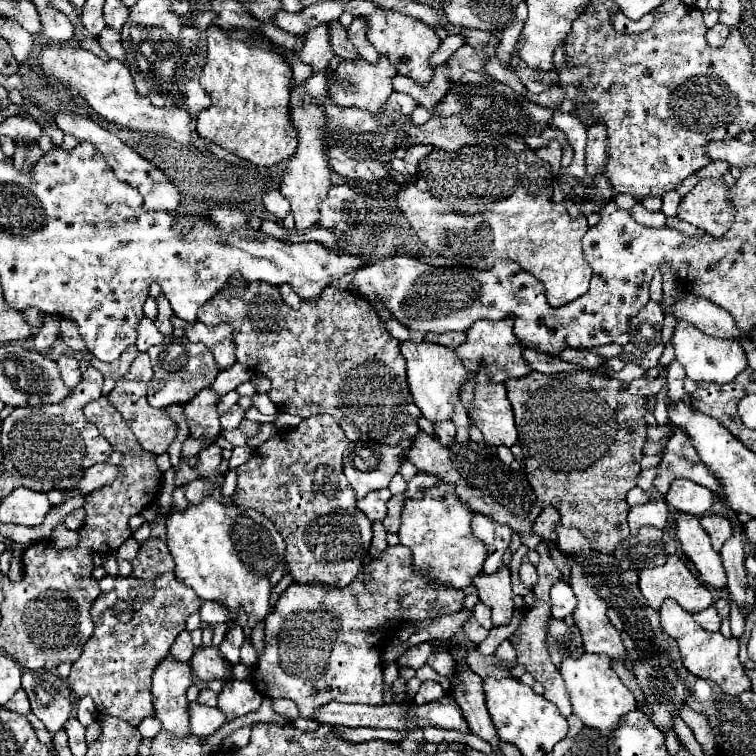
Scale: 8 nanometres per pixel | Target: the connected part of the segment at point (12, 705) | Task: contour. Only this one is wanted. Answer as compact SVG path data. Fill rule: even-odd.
M20 689L20 691L8 701L8 705L4 705L4 707L10 709L10 711L16 711L16 713L22 713L22 715L32 713L32 709L30 709L30 701L28 701L24 689Z

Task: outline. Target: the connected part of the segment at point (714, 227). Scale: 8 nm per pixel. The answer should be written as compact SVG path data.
M700 179L698 185L682 197L678 217L712 237L722 237L734 223L730 187L722 179Z

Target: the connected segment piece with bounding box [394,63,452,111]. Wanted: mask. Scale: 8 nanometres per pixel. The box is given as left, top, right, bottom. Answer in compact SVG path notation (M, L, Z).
M446 63L438 65L434 69L434 77L428 85L418 85L416 81L396 75L394 77L394 89L400 93L406 93L410 97L416 99L416 103L428 111L434 111L438 107L438 103L448 95L448 91L452 89L452 79L450 79L450 69Z

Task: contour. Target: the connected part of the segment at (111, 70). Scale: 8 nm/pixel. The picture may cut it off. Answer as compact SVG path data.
M44 47L40 53L40 65L48 75L60 79L64 85L72 87L76 93L86 97L88 105L98 115L102 115L106 121L120 123L138 133L160 135L164 139L172 139L190 149L196 147L196 137L192 135L192 119L188 117L188 111L184 107L176 107L172 111L162 109L162 107L154 109L150 99L136 91L134 77L130 73L128 65L124 65L116 59L102 61L100 57L92 55L90 51L58 49L58 47Z

